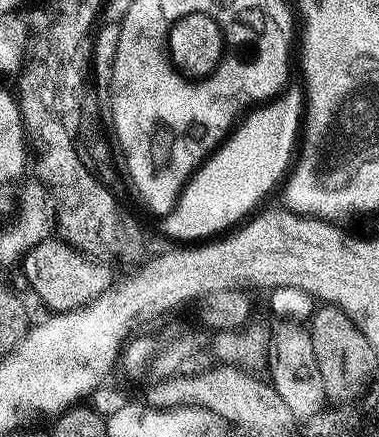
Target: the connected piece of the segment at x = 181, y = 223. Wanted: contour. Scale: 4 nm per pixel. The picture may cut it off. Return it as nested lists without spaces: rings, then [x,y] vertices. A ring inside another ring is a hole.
[[[295,85],[293,89],[289,89],[289,93],[275,93],[275,95],[277,97],[263,97],[261,102],[251,101],[243,109],[239,109],[239,117],[233,117],[225,126],[225,143],[221,155],[211,165],[195,163],[193,168],[190,168],[189,175],[179,181],[179,197],[171,199],[167,213],[159,217],[162,229],[171,238],[185,239],[181,241],[201,241],[232,228],[254,210],[252,207],[276,185],[277,178],[279,183],[282,176],[290,170],[291,160],[299,143],[299,128],[303,123],[305,88],[303,85]]]

